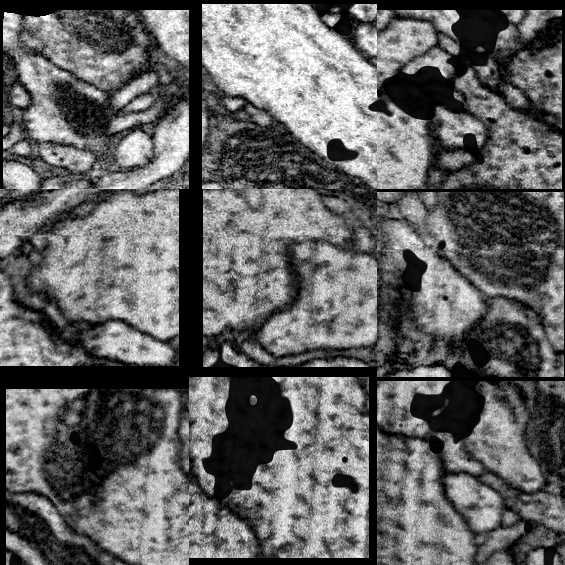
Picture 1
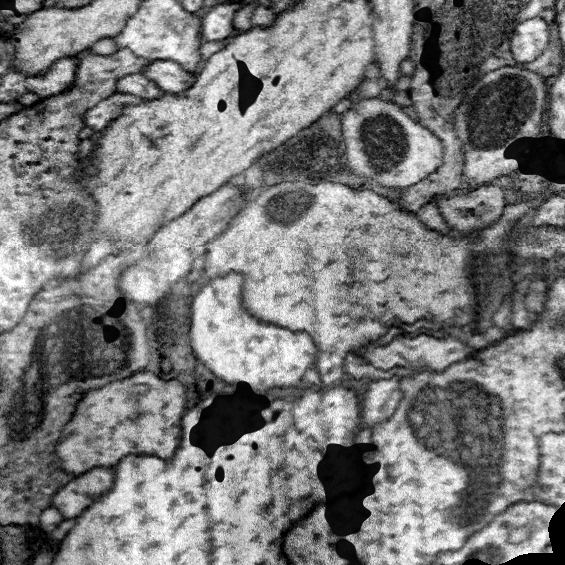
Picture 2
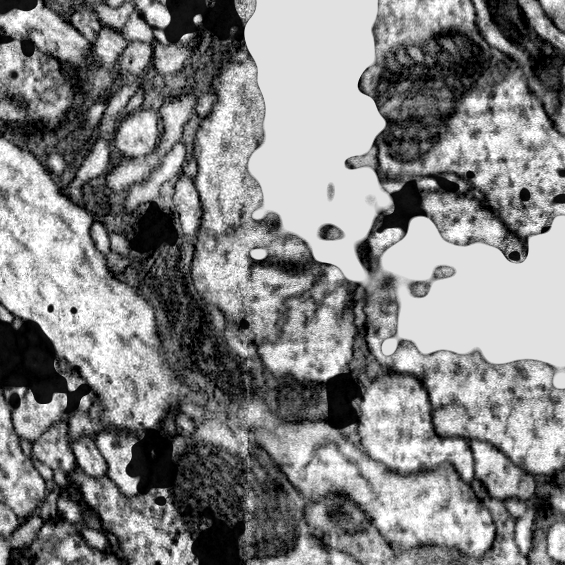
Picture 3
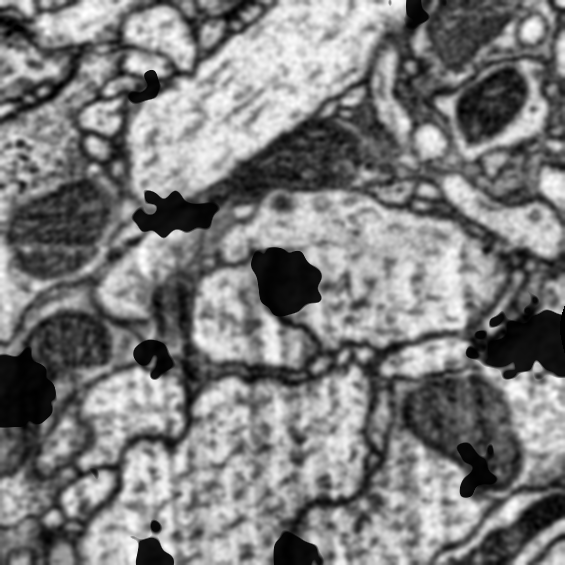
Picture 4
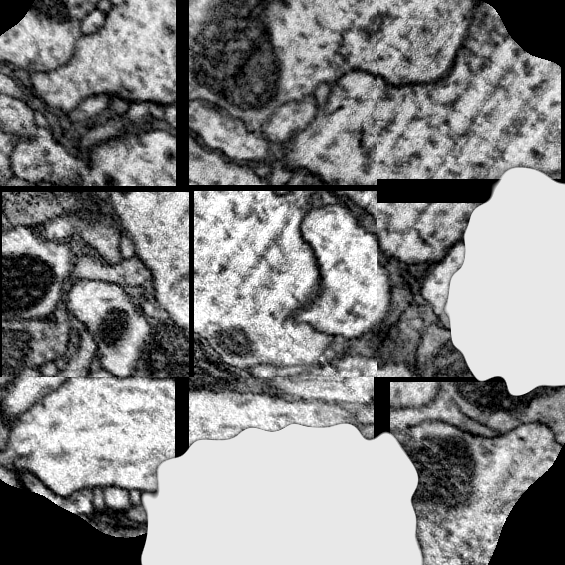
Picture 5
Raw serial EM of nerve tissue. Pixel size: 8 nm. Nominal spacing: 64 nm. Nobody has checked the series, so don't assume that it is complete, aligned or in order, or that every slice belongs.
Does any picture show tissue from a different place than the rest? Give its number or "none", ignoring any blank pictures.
none

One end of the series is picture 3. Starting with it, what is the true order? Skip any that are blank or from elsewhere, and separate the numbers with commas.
3, 1, 4, 5, 2

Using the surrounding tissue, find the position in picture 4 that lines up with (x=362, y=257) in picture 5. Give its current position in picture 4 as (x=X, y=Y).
(x=244, y=352)

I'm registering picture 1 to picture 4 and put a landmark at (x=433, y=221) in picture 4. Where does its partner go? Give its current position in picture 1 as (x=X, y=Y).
(x=121, y=210)

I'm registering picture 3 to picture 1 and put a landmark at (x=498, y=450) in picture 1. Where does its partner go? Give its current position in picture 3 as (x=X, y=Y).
(x=447, y=499)

